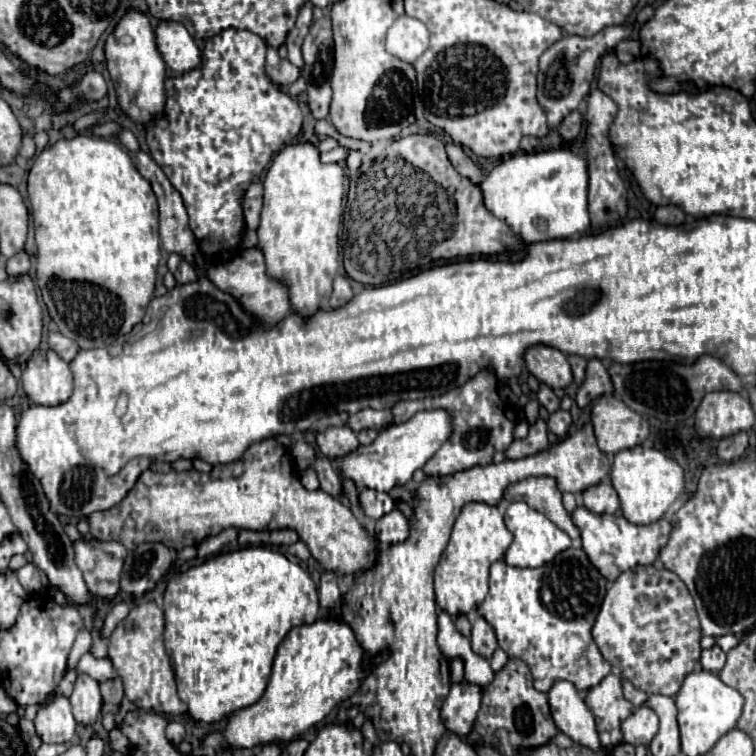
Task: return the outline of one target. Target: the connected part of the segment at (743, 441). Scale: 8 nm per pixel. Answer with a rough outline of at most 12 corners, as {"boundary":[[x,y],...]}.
{"boundary":[[748,433],[720,439],[718,457],[736,461],[750,445]]}

